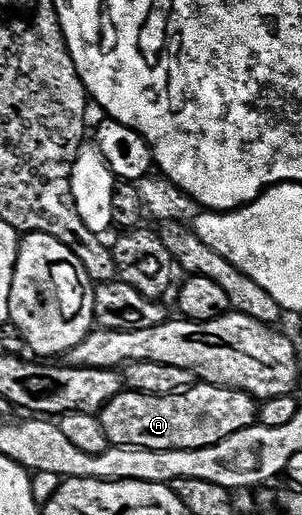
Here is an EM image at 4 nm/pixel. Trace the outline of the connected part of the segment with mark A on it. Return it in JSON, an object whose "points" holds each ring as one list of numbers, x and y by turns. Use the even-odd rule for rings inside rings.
{"points":[[196,384,180,393,147,395,122,389,100,412,103,433,110,446,134,446,148,450,194,450,219,444,243,428,258,425,258,399,228,386]]}

